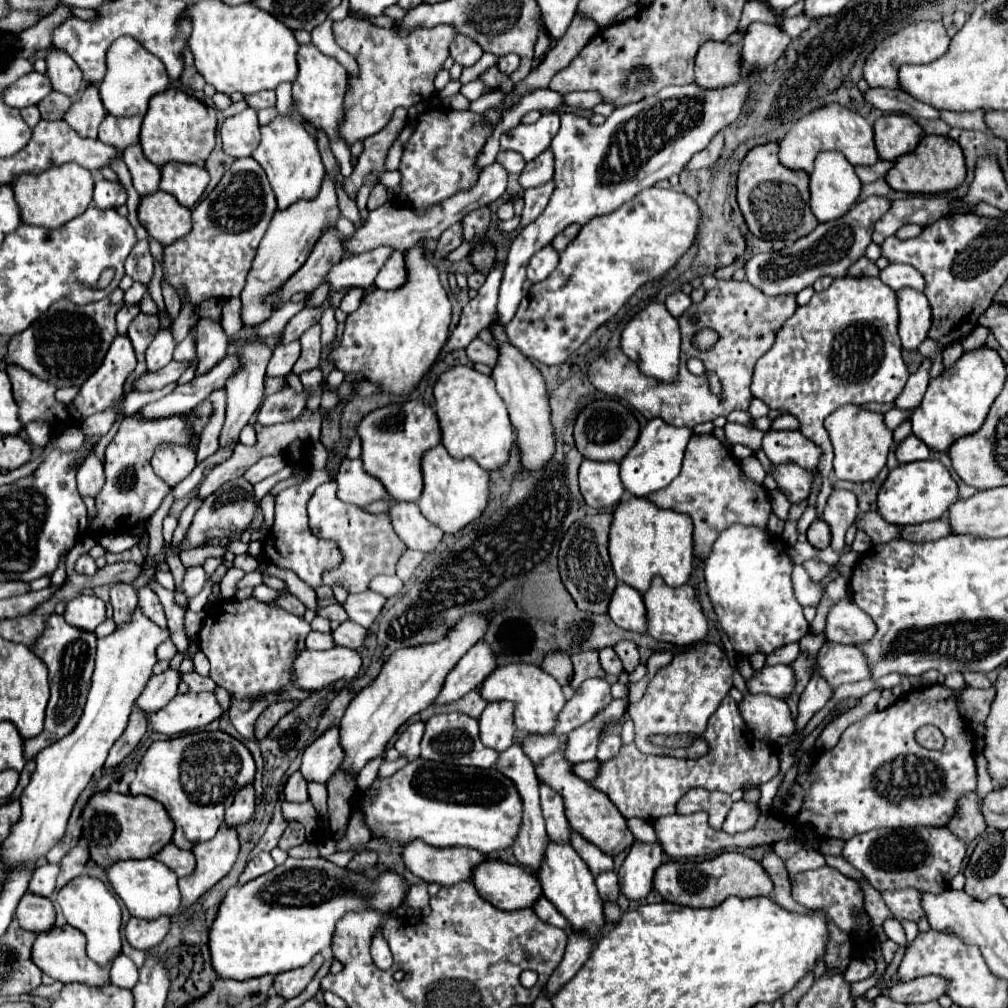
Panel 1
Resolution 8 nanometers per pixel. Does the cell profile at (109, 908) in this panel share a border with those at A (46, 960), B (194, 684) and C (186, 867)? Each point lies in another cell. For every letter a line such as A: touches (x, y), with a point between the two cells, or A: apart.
A: touches (85, 945)
B: apart
C: apart

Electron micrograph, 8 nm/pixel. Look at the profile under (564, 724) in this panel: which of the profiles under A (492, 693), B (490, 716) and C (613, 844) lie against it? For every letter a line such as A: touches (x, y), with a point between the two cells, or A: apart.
A: touches (557, 716)
B: apart
C: touches (559, 734)

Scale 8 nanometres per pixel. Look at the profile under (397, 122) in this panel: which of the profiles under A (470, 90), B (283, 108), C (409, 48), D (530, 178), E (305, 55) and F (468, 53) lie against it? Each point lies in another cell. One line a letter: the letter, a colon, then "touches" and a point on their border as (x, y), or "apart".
A: apart
B: apart
C: touches (387, 124)
D: apart
E: touches (352, 170)
F: apart

